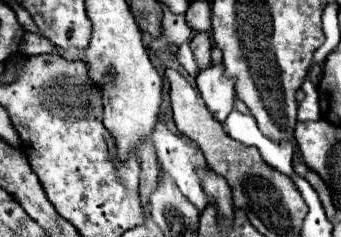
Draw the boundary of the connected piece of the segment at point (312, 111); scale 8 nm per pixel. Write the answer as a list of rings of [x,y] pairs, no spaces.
[[[309,76],[303,80],[301,90],[305,92],[305,100],[298,104],[298,121],[308,122],[319,120],[321,118],[319,94],[317,94],[317,88],[311,84]]]

